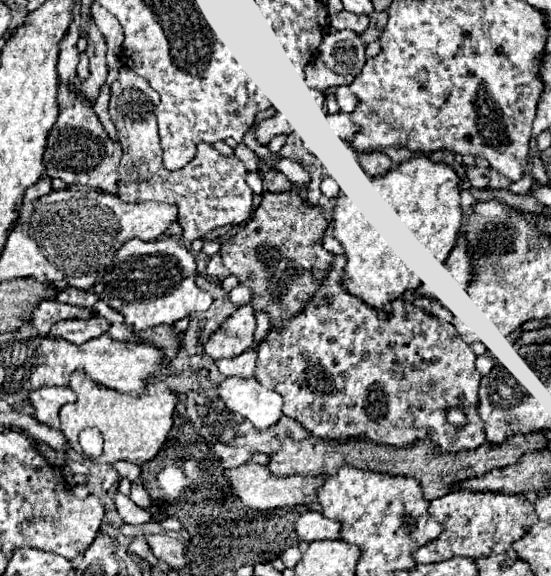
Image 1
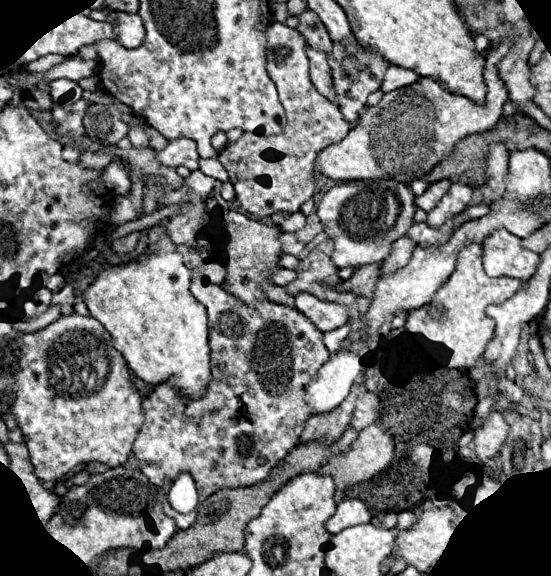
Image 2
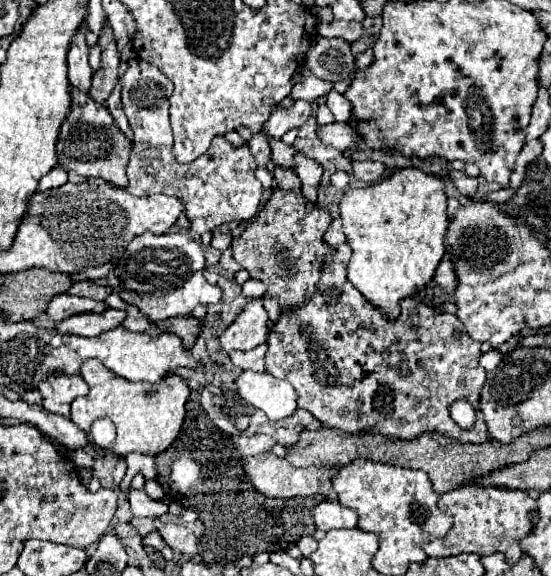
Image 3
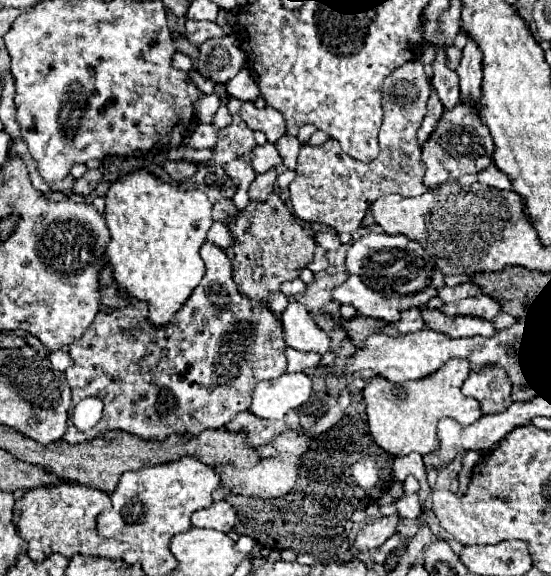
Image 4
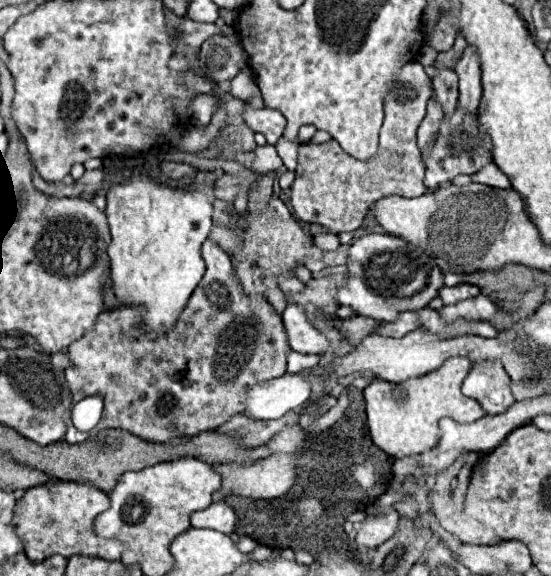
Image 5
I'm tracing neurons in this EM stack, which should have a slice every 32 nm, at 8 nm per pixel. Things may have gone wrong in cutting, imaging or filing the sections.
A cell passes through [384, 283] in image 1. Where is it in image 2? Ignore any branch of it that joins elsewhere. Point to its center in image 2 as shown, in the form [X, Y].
[160, 327]

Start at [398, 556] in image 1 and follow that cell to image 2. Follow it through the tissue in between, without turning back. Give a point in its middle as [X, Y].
[288, 542]

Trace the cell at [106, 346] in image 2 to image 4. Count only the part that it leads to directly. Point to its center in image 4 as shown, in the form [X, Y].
[46, 278]

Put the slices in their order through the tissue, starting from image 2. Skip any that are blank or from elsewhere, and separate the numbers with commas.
2, 5, 4, 3, 1

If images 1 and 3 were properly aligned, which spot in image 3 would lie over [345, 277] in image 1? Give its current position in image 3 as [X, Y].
[352, 272]

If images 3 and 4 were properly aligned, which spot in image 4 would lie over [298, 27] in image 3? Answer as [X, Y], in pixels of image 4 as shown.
[252, 27]

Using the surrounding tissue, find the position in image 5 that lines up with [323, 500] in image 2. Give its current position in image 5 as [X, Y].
[202, 493]

